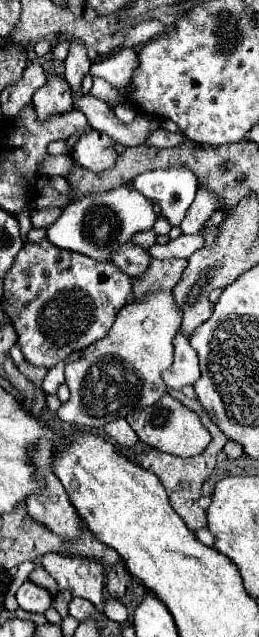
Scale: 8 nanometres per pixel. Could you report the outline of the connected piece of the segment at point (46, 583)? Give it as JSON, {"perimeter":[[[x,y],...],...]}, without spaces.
{"perimeter":[[[38,567],[30,573],[30,581],[44,587],[44,589],[48,589],[52,595],[56,595],[56,581],[52,581],[52,577],[48,577],[48,573],[44,573],[42,567]]]}

